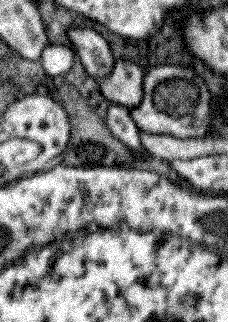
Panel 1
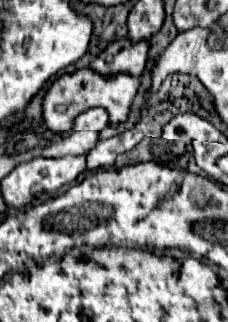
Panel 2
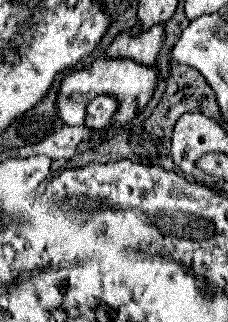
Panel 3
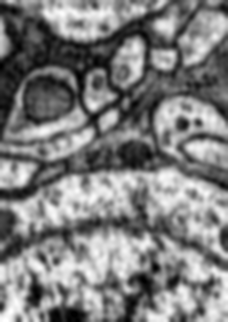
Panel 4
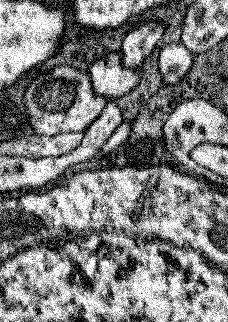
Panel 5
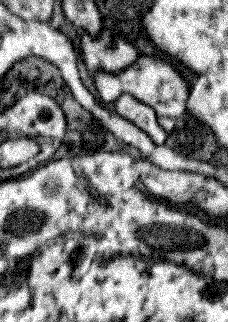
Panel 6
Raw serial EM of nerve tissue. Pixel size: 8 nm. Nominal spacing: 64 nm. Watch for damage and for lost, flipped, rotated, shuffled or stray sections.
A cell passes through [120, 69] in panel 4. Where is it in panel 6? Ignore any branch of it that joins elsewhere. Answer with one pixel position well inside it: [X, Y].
[79, 7]

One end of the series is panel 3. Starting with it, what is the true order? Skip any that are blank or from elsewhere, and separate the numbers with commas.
3, 2, 6, 5, 1, 4

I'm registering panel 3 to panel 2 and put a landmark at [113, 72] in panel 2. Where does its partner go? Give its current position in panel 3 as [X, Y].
[120, 65]

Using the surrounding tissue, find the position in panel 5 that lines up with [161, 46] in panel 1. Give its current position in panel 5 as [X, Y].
[66, 46]

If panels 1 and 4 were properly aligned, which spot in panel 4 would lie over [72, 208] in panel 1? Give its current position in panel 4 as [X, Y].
[155, 208]

